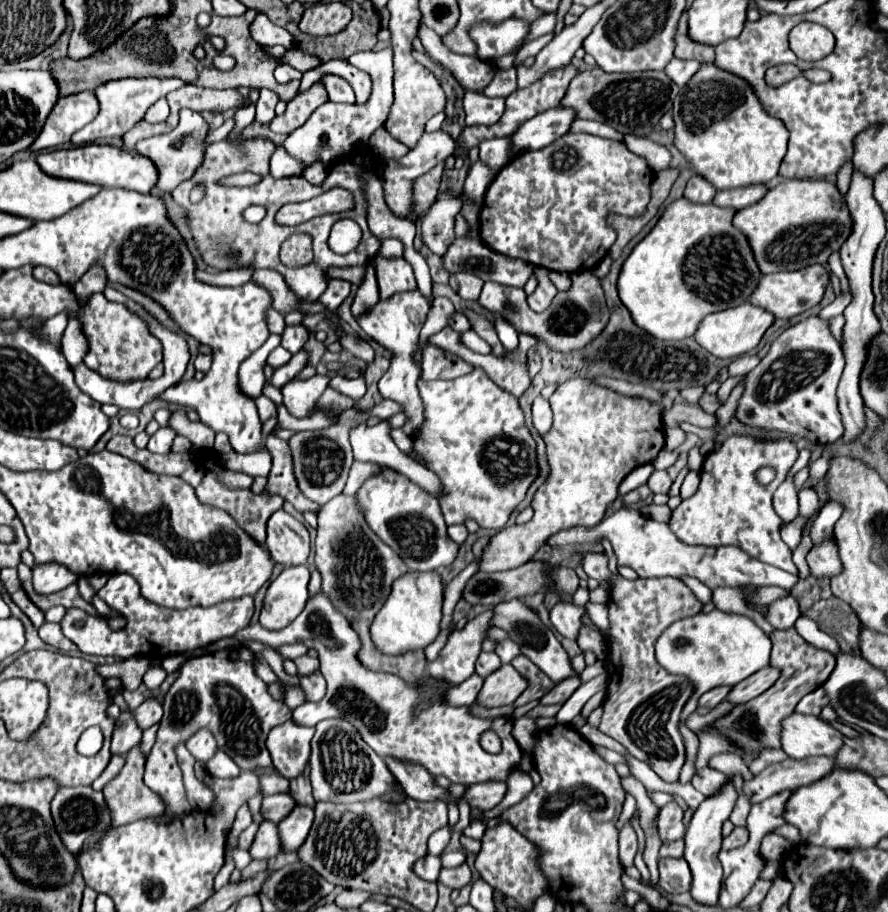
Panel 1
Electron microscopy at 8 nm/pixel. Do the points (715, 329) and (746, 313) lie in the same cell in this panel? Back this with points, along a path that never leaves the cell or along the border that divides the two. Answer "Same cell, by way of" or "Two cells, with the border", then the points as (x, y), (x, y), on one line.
Same cell, by way of (731, 327)

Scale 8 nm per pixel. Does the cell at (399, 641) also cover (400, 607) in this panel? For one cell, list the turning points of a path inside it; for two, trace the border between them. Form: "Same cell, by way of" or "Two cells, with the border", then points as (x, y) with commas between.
Same cell, by way of (403, 637)

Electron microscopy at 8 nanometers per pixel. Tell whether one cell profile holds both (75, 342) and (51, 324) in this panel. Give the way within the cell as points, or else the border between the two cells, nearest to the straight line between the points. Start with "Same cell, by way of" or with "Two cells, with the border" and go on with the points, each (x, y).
Two cells, with the border (59, 343), (62, 339), (65, 329), (68, 326), (68, 323), (70, 322), (70, 317)

